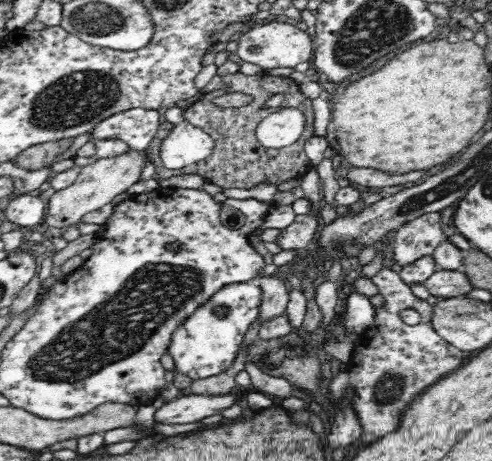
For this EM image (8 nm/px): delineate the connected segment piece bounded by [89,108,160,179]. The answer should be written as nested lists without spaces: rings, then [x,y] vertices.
[[[134,108],[114,114],[97,122],[89,132],[89,145],[96,140],[118,139],[129,146],[129,150],[139,152],[146,164],[142,168],[141,178],[156,177],[155,166],[149,159],[147,150],[160,126],[160,114],[157,110]]]

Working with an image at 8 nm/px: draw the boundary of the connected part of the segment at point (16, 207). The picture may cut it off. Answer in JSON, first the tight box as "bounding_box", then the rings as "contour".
{"bounding_box":[3,194,45,227],"contour":[[[18,194],[9,199],[3,212],[11,223],[20,224],[23,227],[34,226],[42,222],[45,215],[43,200],[41,195]]]}

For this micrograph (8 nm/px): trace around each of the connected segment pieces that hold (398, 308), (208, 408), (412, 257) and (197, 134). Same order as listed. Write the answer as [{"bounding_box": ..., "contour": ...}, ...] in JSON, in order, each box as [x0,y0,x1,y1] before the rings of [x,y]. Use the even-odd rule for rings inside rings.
[{"bounding_box":[332,267,467,443],"contour":[[[382,267],[371,280],[379,288],[383,303],[374,309],[374,322],[359,335],[354,345],[354,354],[348,364],[348,372],[341,372],[332,381],[334,406],[344,396],[344,388],[357,388],[356,415],[364,428],[362,440],[373,443],[385,434],[397,430],[405,409],[444,374],[456,370],[467,352],[444,342],[431,325],[431,304],[410,291],[400,273]],[[404,310],[415,310],[421,321],[416,325],[406,324],[401,317]]]},{"bounding_box":[153,395,235,424],"contour":[[[189,395],[168,401],[158,408],[153,424],[192,424],[203,418],[218,414],[218,411],[234,406],[235,396]]]},{"bounding_box":[394,212,446,266],"contour":[[[432,212],[420,215],[396,229],[394,254],[398,265],[404,266],[433,254],[434,249],[446,236],[440,218],[440,213]]]},{"bounding_box":[158,106,214,169],"contour":[[[176,106],[167,108],[164,118],[175,124],[160,142],[158,158],[165,168],[181,169],[204,160],[212,153],[214,139],[199,126],[186,122],[183,109]]]}]

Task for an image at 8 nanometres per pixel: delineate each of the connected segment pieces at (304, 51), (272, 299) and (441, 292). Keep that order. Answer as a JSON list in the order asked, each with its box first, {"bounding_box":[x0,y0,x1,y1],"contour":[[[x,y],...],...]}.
[{"bounding_box":[237,20,312,72],"contour":[[[276,20],[265,22],[250,29],[237,38],[237,54],[243,62],[250,62],[260,66],[264,71],[272,68],[285,68],[288,72],[300,62],[312,61],[312,42],[309,32],[304,27],[294,28],[286,23],[278,23]]]},{"bounding_box":[257,276,287,324],"contour":[[[262,276],[257,283],[263,290],[261,305],[257,316],[258,324],[270,322],[278,316],[284,316],[287,310],[286,290],[287,283],[280,276]]]},{"bounding_box":[424,269,474,299],"contour":[[[437,269],[424,283],[432,296],[442,299],[466,295],[474,290],[472,281],[462,269]]]}]

